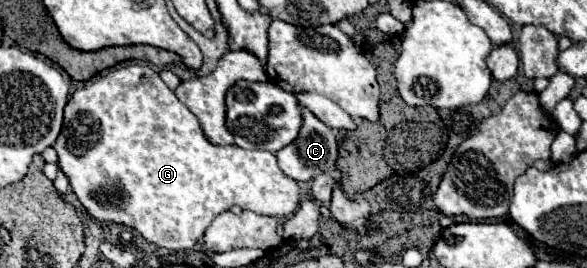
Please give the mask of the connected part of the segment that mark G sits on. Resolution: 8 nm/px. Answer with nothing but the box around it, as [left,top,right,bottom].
[54,62,300,252]

